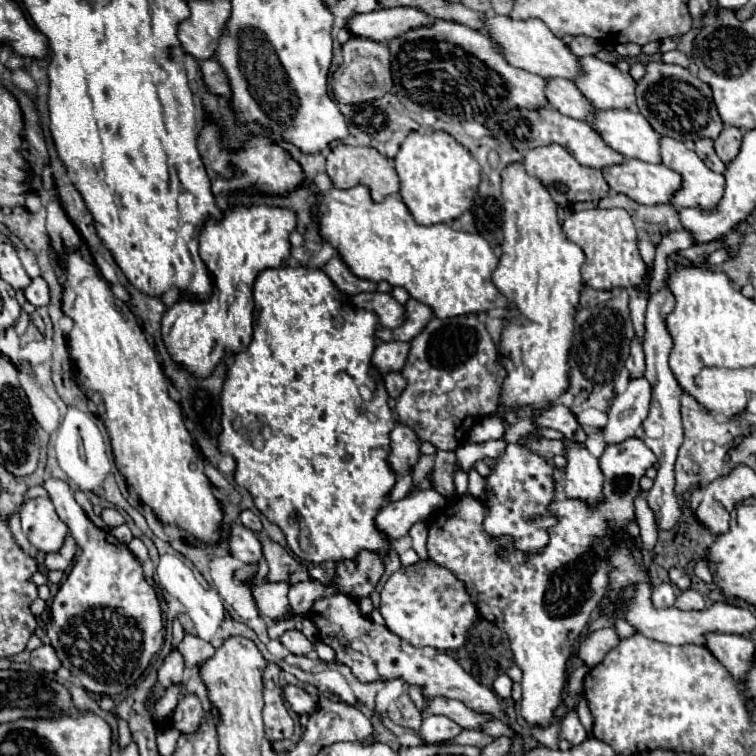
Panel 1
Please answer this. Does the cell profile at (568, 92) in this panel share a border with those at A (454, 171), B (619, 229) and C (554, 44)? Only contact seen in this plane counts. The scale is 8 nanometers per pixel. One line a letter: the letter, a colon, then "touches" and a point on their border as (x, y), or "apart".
A: apart
B: apart
C: touches (561, 77)

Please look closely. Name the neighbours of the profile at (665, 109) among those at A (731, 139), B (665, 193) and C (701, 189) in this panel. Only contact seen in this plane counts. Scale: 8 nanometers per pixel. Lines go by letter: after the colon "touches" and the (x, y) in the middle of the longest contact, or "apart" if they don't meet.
A: touches (720, 133)
B: apart
C: touches (674, 139)

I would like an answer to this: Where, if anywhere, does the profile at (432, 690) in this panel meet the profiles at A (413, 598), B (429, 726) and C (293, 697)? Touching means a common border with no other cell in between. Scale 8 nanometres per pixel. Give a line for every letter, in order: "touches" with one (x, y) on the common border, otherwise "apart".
A: touches (414, 645)
B: apart
C: apart

